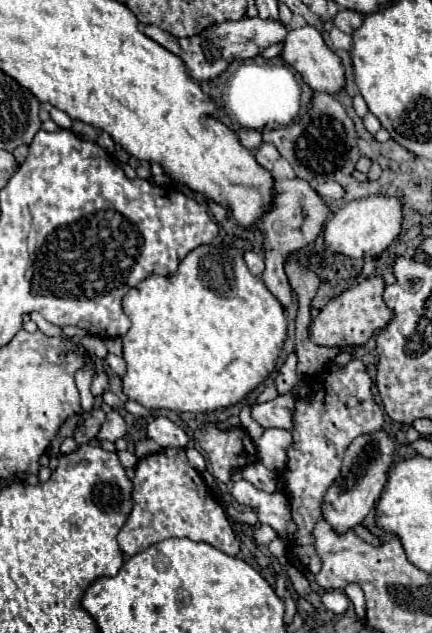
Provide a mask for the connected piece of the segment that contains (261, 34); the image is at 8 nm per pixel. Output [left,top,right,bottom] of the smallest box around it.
[142,17,288,81]

